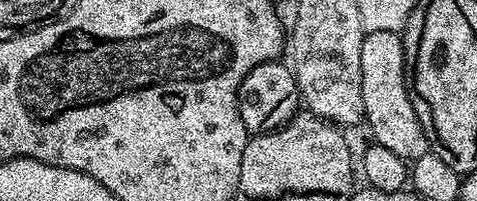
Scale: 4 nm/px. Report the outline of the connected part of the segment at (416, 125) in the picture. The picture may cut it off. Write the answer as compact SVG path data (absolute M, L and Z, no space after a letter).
M387 30L365 32L360 51L360 67L363 120L365 124L369 123L368 135L373 135L376 144L387 146L387 150L399 154L399 158L407 162L423 158L423 154L431 151L431 141L411 106L405 51L400 35Z

